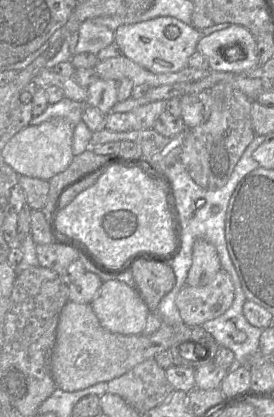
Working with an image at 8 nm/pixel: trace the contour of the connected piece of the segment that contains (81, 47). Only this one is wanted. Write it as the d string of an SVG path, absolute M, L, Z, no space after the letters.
M88 19L79 26L78 41L73 54L92 53L97 55L102 49L114 43L114 32L110 28Z

